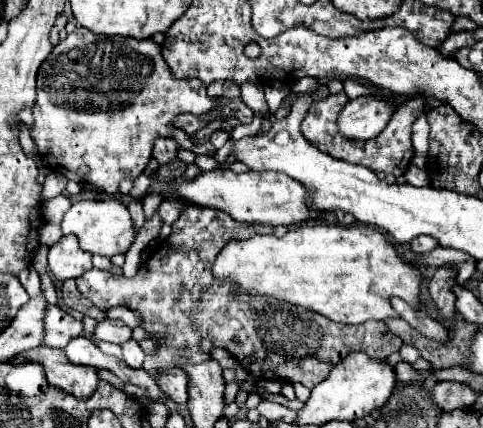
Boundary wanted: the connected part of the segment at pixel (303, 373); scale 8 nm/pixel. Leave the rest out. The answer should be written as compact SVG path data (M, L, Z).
M186 203L172 225L170 237L150 253L132 279L90 269L78 277L76 283L80 293L98 309L122 305L142 317L140 327L150 333L150 339L156 345L154 353L144 359L144 369L152 377L160 367L172 365L172 349L186 351L194 363L200 363L210 357L212 347L224 347L254 377L300 381L304 387L312 389L326 379L330 369L340 363L344 355L352 351L366 351L372 359L386 359L390 353L400 351L402 339L398 339L398 335L394 335L382 321L344 325L300 307L286 311L284 301L248 297L232 287L230 281L212 277L210 267L230 239L248 239L262 233L282 237L286 231L288 227L238 223L222 211Z

